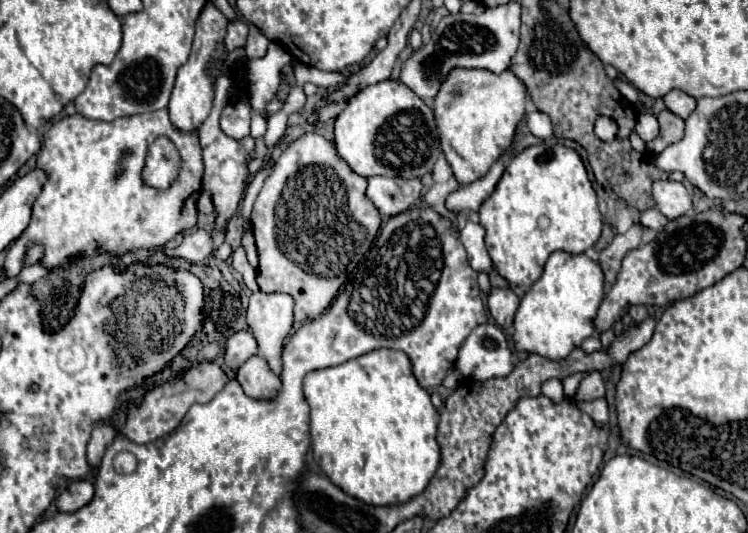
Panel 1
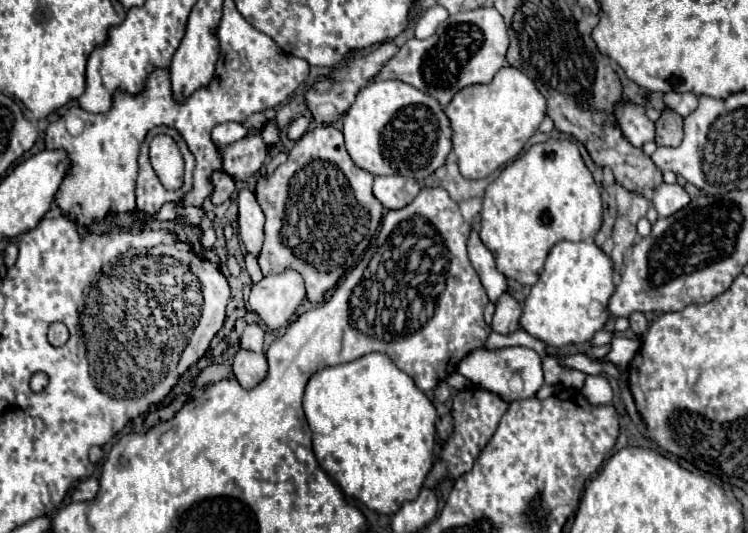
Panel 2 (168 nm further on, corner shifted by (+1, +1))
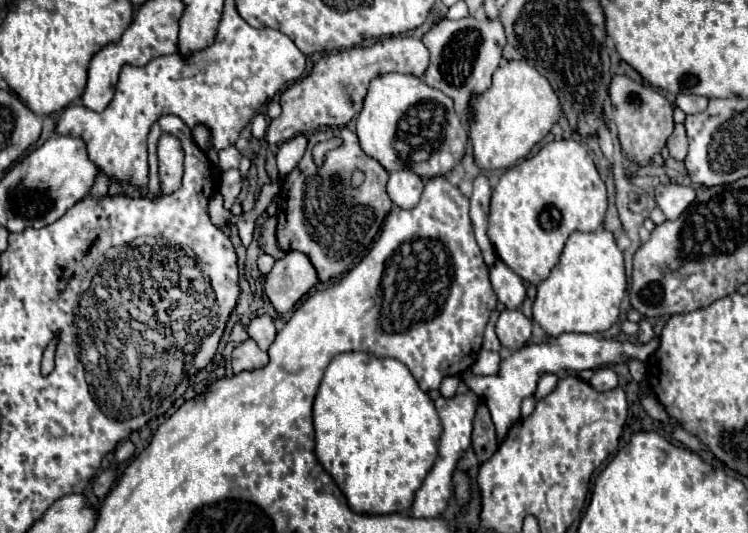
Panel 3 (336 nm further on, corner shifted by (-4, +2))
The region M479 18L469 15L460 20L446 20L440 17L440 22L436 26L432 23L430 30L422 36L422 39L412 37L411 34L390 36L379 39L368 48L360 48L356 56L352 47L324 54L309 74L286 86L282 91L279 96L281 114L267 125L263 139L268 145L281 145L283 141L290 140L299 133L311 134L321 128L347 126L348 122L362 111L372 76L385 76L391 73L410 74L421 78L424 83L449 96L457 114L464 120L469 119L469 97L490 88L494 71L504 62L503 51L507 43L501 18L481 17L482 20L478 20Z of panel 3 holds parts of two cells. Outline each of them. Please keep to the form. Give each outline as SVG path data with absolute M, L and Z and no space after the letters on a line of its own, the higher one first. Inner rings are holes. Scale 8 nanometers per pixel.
M469 15L460 20L446 20L440 17L440 22L436 26L432 23L430 30L421 39L429 53L429 63L424 75L421 76L421 80L449 96L453 101L457 114L461 115L464 120L470 117L469 97L488 90L492 85L494 71L504 62L503 51L507 43L501 18L481 17L482 20L478 20L479 18L478 16Z
M411 34L381 38L368 48L360 48L356 56L352 47L324 54L309 74L282 91L279 96L281 114L267 125L263 139L268 145L281 145L299 133L311 134L321 128L343 128L362 111L372 76L400 73L421 78L428 63L426 46Z

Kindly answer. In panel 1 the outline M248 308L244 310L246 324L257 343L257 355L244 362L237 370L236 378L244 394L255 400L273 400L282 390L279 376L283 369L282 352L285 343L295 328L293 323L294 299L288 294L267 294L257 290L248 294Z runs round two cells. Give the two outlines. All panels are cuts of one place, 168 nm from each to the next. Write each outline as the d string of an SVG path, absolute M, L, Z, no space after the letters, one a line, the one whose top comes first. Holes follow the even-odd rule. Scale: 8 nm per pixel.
M260 290L248 294L247 298L249 303L247 310L244 310L244 314L249 331L254 335L257 343L257 356L265 360L274 375L279 377L283 369L283 348L295 328L293 323L294 299L288 294L267 294Z
M254 355L237 370L236 378L244 394L255 400L273 400L282 390L282 381L270 370L267 362Z

